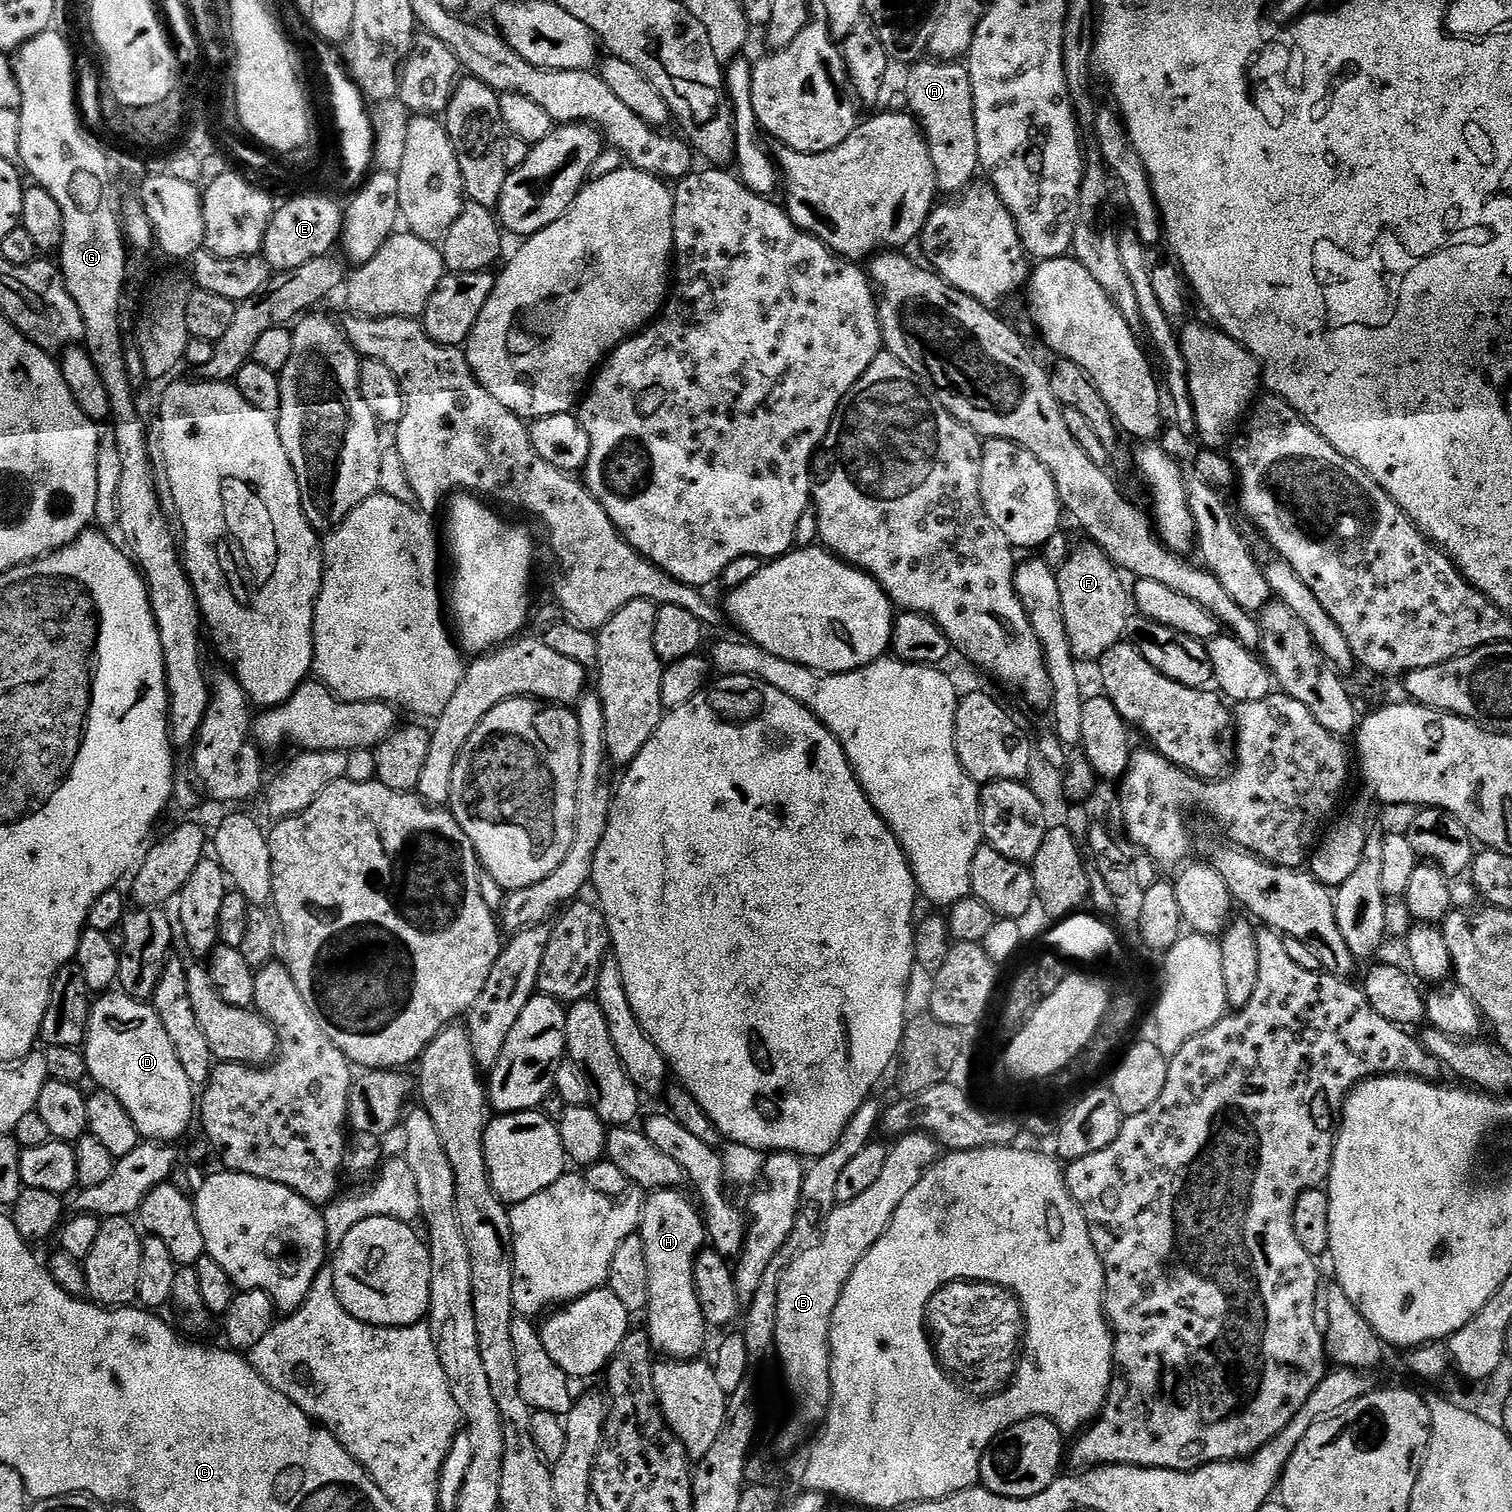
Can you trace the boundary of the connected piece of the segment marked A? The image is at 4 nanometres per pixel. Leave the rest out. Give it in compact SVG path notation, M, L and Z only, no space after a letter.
M924 58L913 63L908 72L908 105L907 111L915 116L924 141L930 152L930 162L936 171L936 187L941 193L955 194L964 191L977 179L980 168L978 154L978 134L974 126L974 90L970 86L970 74L967 67L960 62L945 62L935 58Z

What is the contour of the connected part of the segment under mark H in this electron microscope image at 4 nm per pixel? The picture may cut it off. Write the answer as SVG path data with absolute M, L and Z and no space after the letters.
M661 1188L645 1199L638 1234L646 1246L646 1270L650 1270L650 1298L646 1331L657 1353L674 1360L695 1360L704 1348L706 1323L695 1290L696 1255L706 1244L701 1209L676 1188Z

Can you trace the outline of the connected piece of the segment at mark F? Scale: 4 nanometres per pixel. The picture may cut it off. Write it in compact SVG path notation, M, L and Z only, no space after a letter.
M1091 542L1071 549L1063 564L1055 569L1066 634L1077 661L1099 661L1102 654L1125 639L1124 631L1130 615L1130 592L1120 579L1121 573L1108 555Z

